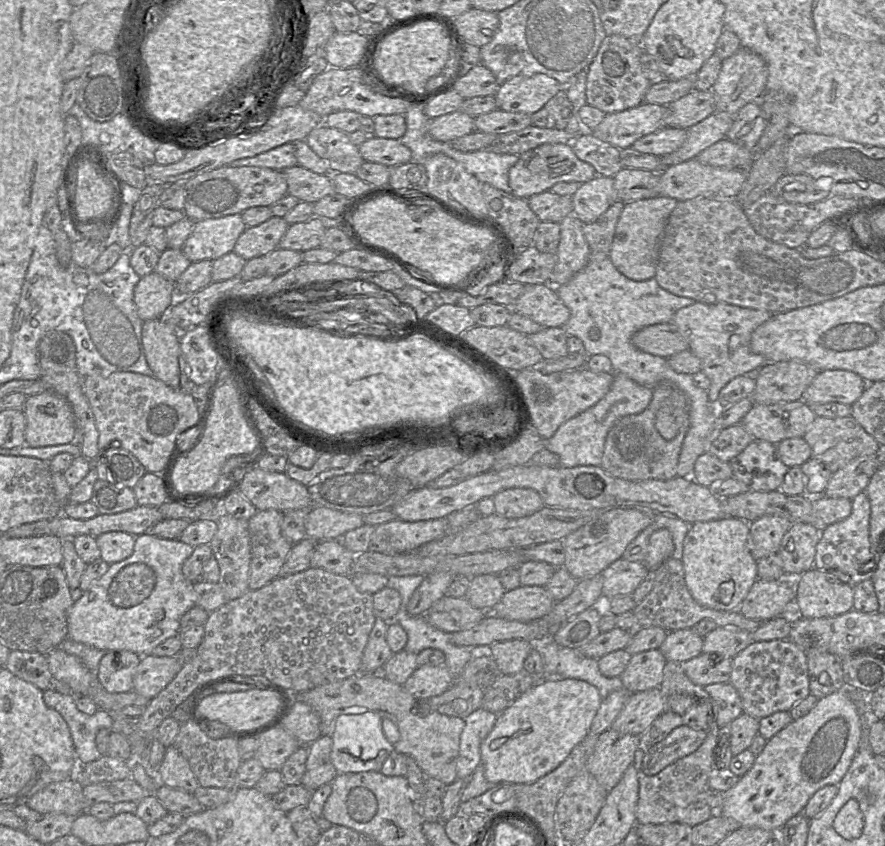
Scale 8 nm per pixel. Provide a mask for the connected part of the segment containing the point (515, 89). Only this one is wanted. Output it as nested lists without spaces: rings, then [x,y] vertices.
[[[527,73],[509,78],[495,94],[497,109],[533,114],[561,89],[563,85],[543,73]]]

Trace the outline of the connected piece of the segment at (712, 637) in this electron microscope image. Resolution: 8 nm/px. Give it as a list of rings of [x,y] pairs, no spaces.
[[[717,626],[703,638],[702,653],[716,653],[723,659],[732,659],[753,642],[752,632]]]

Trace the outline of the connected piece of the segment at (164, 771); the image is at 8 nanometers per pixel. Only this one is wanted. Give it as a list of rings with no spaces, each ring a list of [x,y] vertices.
[[[173,745],[166,748],[156,776],[160,784],[191,794],[200,786],[188,761]]]

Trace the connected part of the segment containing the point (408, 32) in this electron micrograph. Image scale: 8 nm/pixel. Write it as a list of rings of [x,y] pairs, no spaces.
[[[421,21],[383,36],[367,65],[374,76],[389,86],[413,94],[425,90],[428,80],[440,73],[449,56],[449,39],[444,26],[435,21]]]

